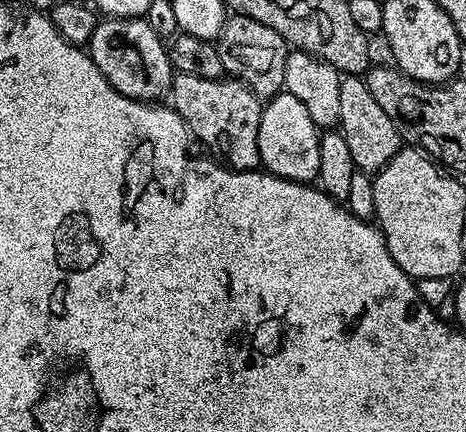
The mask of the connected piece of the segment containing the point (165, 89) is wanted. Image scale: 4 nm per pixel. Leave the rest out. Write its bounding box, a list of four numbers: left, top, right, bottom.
[89,17,173,103]

